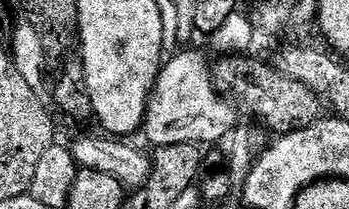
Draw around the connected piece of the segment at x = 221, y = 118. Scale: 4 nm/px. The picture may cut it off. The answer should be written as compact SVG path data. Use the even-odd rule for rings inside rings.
M178 51L174 57L165 62L162 70L158 72L158 81L154 85L154 92L146 102L144 114L144 134L151 141L151 146L157 147L168 144L188 144L190 142L203 143L202 141L222 141L234 129L240 113L227 98L219 93L214 85L211 62L206 62L202 53L182 53Z

